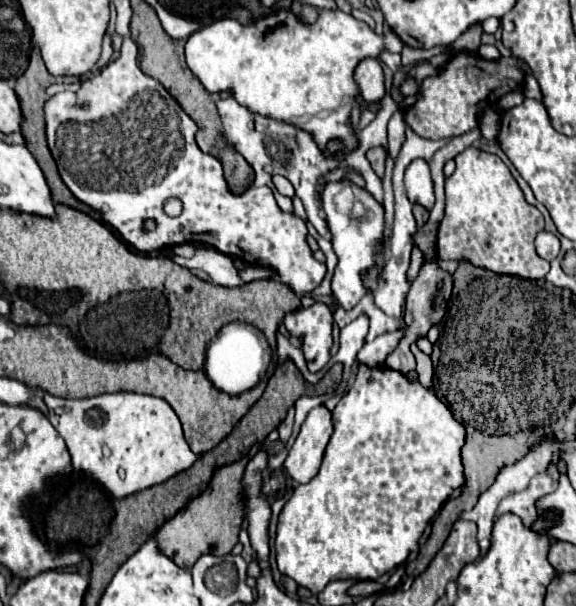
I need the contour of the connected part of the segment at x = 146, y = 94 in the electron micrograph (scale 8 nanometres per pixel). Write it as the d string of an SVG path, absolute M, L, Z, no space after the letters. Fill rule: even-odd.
M125 38L119 58L109 62L101 74L85 80L77 92L59 92L47 100L47 142L67 188L75 198L97 210L125 242L143 254L161 252L187 242L203 244L227 256L241 258L251 266L275 270L281 282L293 288L299 296L313 292L323 282L327 268L323 262L313 258L313 252L307 246L305 222L295 214L283 212L267 186L251 186L243 194L233 194L223 178L221 162L211 154L201 152L195 144L197 124L155 78L141 72L137 56L137 44L131 38ZM169 198L181 200L183 210L179 216L165 214L163 208ZM145 218L157 220L157 228L153 232L141 230Z

